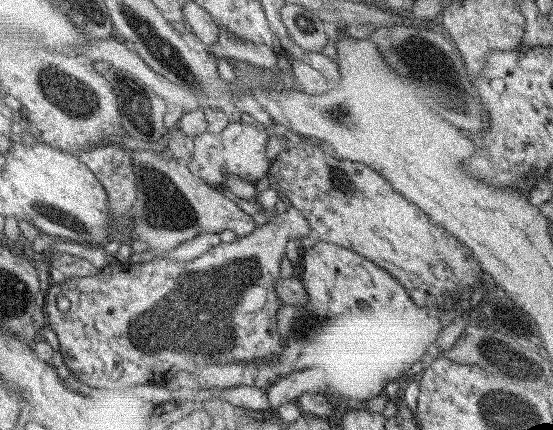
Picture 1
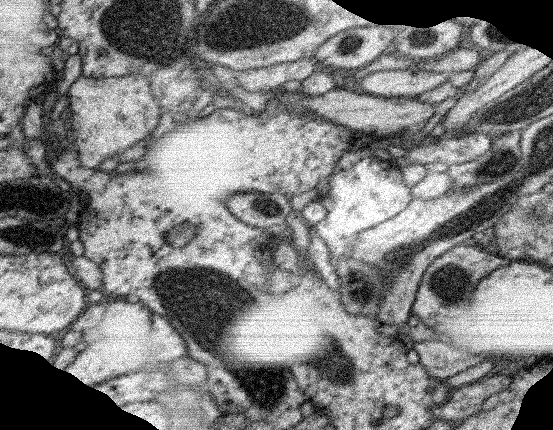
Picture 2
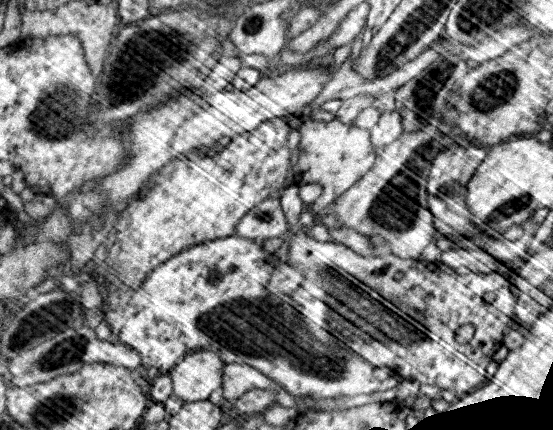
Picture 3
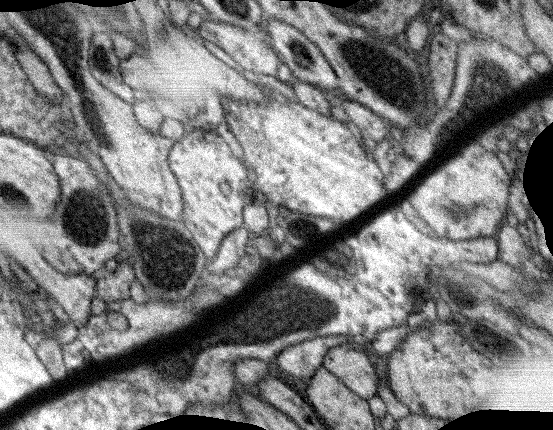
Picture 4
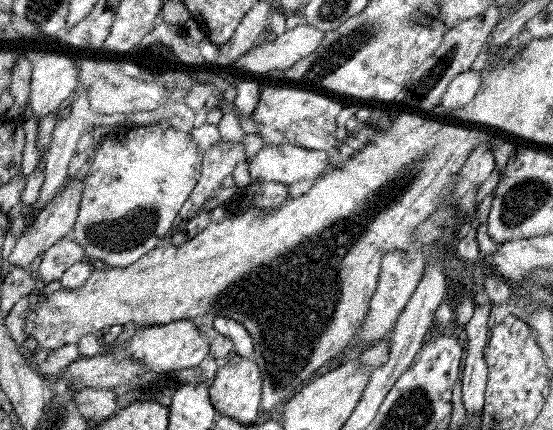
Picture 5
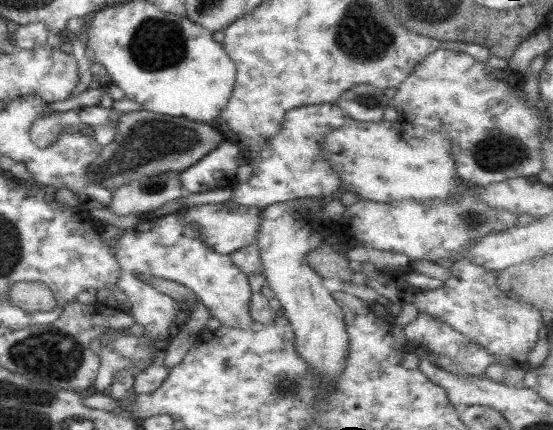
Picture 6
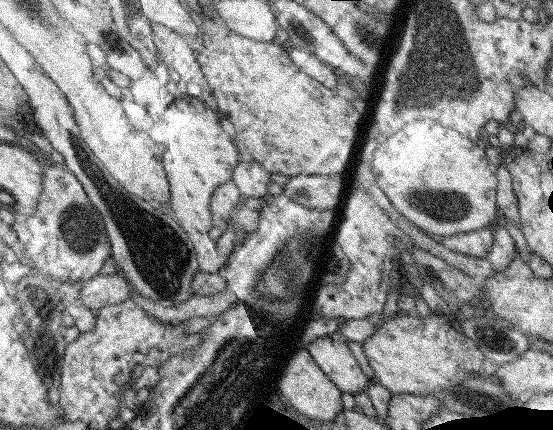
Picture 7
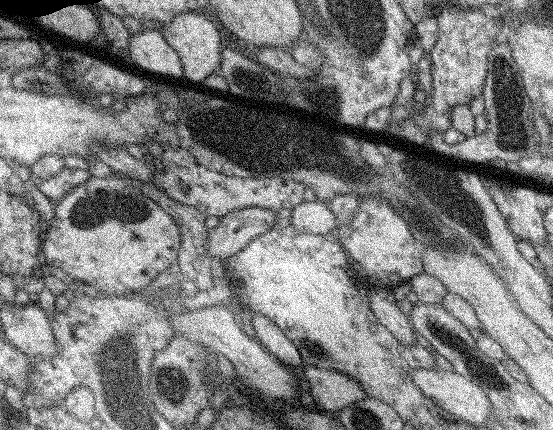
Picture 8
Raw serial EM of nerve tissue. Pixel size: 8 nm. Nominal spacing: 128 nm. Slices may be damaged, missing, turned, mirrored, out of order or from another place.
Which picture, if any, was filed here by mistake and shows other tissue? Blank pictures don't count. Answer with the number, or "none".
6

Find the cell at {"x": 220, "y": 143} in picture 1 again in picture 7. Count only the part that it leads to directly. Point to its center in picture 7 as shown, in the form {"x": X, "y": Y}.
{"x": 196, "y": 155}

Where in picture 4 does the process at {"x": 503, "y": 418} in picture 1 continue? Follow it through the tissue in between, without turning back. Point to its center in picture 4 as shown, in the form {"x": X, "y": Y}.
{"x": 437, "y": 373}

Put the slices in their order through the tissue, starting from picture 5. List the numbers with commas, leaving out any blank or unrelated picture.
5, 8, 7, 4, 2, 3, 1

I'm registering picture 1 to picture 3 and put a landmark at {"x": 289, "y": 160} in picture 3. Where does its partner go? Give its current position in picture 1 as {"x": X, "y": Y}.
{"x": 263, "y": 160}

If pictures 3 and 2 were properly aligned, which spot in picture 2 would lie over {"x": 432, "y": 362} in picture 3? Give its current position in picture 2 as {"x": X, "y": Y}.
{"x": 343, "y": 419}

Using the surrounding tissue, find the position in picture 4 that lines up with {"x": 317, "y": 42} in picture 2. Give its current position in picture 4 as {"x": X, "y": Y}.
{"x": 335, "y": 64}

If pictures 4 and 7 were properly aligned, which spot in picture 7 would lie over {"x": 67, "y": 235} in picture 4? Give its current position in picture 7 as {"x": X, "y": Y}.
{"x": 72, "y": 239}

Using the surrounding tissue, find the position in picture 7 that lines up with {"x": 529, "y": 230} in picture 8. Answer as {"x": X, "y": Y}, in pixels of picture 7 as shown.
{"x": 46, "y": 176}

